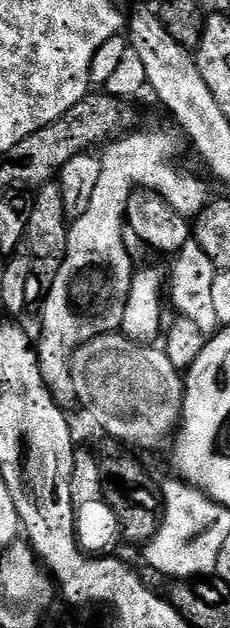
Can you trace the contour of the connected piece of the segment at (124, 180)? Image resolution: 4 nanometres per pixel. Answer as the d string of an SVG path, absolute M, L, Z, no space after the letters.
M140 130L125 133L103 151L99 159L102 173L98 176L98 185L94 188L94 197L90 200L90 208L82 212L69 225L66 260L62 260L62 268L58 268L58 276L54 276L54 284L47 287L44 298L44 339L39 339L40 367L42 376L50 388L53 398L61 406L68 408L76 402L76 389L72 379L72 356L79 346L85 346L103 334L115 334L123 327L126 316L126 304L130 300L130 290L134 277L134 259L127 250L124 230L128 216L128 201L134 191L153 190L162 196L183 218L195 219L203 212L210 201L208 186L200 178L187 174L176 162L176 138L164 130Z

